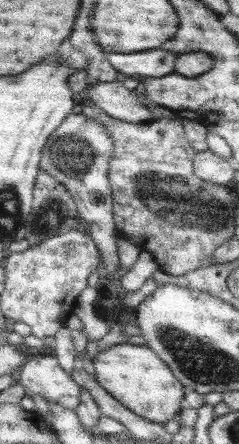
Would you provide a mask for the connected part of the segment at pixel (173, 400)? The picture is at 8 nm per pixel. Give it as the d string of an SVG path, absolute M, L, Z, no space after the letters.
M129 343L99 350L92 359L97 383L121 405L153 423L177 417L183 404L184 387L173 377L171 370L147 346Z

